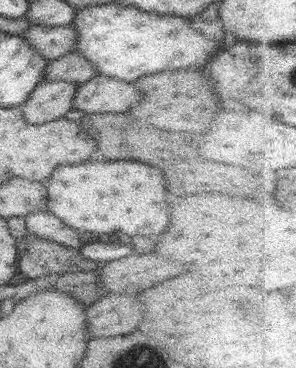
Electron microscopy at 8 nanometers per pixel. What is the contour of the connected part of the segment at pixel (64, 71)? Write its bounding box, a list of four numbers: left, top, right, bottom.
[42,52,97,83]

